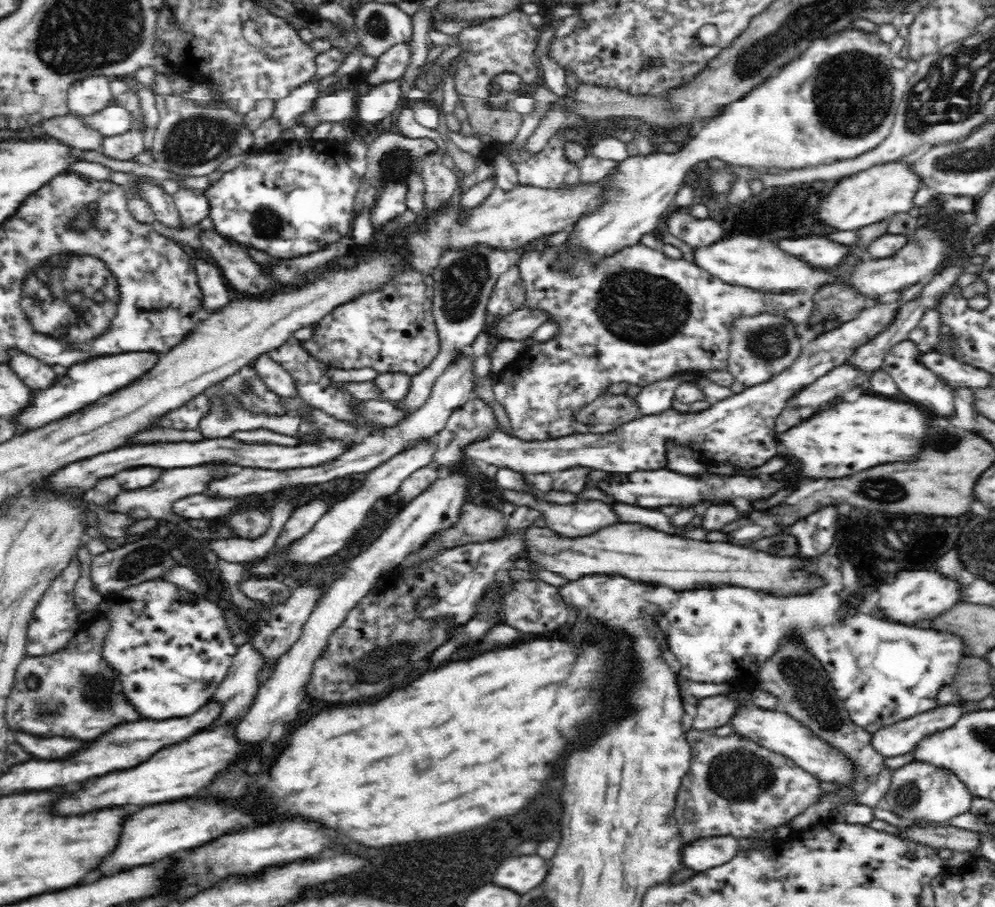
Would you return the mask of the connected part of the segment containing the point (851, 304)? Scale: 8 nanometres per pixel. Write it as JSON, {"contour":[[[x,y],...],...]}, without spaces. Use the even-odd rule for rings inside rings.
{"contour":[[[824,285],[819,292],[812,293],[815,302],[814,316],[811,317],[808,329],[814,334],[814,338],[824,334],[825,331],[834,330],[845,322],[855,319],[861,310],[873,305],[870,299],[864,299],[856,289],[850,285]]]}

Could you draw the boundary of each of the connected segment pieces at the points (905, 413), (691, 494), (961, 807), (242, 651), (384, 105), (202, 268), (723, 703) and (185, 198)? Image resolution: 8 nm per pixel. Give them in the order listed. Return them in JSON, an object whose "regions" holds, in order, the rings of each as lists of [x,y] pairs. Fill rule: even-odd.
{"regions":[[[[860,396],[856,402],[840,402],[804,420],[778,436],[778,442],[790,450],[792,458],[802,462],[802,474],[810,478],[844,478],[880,466],[880,462],[908,462],[908,458],[916,458],[916,450],[924,446],[928,428],[926,414],[908,402]]],[[[670,470],[656,471],[634,471],[632,474],[614,474],[610,476],[608,482],[598,484],[600,490],[610,492],[618,502],[624,504],[634,504],[642,508],[658,508],[658,506],[690,506],[690,504],[730,504],[736,498],[746,498],[746,500],[766,500],[774,496],[778,490],[784,490],[786,484],[772,480],[768,486],[762,484],[758,478],[746,478],[746,476],[732,475],[731,477],[714,476],[710,474],[708,482],[704,478],[690,478],[682,476]]],[[[912,761],[909,765],[896,769],[892,776],[890,790],[886,798],[877,802],[877,808],[889,810],[900,816],[899,827],[910,826],[912,822],[933,822],[946,824],[946,820],[960,816],[970,810],[973,796],[965,784],[952,772],[938,769],[926,762]]],[[[251,641],[237,646],[228,676],[210,699],[211,703],[221,705],[221,714],[212,726],[239,719],[248,710],[262,686],[259,674],[264,664],[265,658],[253,647]]],[[[399,80],[373,87],[366,96],[358,96],[355,110],[358,118],[369,124],[369,129],[374,129],[384,118],[390,117],[401,99]]],[[[198,251],[195,260],[196,274],[198,275],[198,284],[203,292],[203,310],[212,312],[216,308],[221,309],[230,302],[228,297],[228,287],[224,284],[224,278],[221,277],[220,270],[211,262],[208,262],[206,255]]],[[[716,695],[700,700],[698,716],[693,719],[693,729],[698,731],[712,731],[729,725],[734,711],[740,706],[740,701],[731,695]]],[[[178,189],[172,195],[184,228],[197,225],[209,216],[209,200],[203,191]]]]}

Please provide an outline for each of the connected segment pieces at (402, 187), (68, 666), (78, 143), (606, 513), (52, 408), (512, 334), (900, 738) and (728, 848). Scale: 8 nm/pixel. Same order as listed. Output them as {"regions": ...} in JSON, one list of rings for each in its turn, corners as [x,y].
{"regions":[[[[392,180],[384,187],[372,211],[371,222],[374,227],[383,227],[388,221],[392,221],[409,209],[406,204],[407,192],[406,180]]],[[[97,616],[87,622],[84,630],[77,633],[69,640],[69,643],[59,651],[48,656],[30,656],[26,654],[15,672],[15,681],[8,695],[5,716],[8,729],[13,732],[28,734],[42,734],[42,736],[64,736],[64,738],[80,738],[80,740],[92,740],[92,736],[106,734],[112,730],[112,726],[124,724],[124,722],[138,722],[144,720],[141,714],[136,714],[132,706],[128,706],[129,700],[125,697],[119,672],[108,664],[102,656],[105,638],[111,629],[111,622],[107,618]]],[[[70,113],[40,122],[37,131],[80,150],[100,151],[102,141],[106,137]]],[[[516,491],[503,492],[505,501],[514,503],[516,507],[530,507],[543,513],[547,527],[568,538],[578,538],[584,534],[594,534],[596,530],[610,526],[616,520],[610,504],[604,502],[578,502],[578,504],[550,504],[536,500],[530,494]]],[[[122,353],[114,356],[102,355],[102,358],[90,359],[90,362],[84,362],[84,364],[72,364],[67,368],[67,374],[57,378],[51,387],[41,391],[33,390],[29,406],[17,415],[13,420],[14,424],[22,432],[43,427],[59,418],[74,414],[104,395],[128,386],[145,372],[152,370],[159,358],[160,353]]],[[[522,307],[519,311],[498,319],[494,326],[504,339],[524,341],[533,337],[535,332],[548,322],[550,318],[541,310]]],[[[952,704],[929,710],[872,733],[872,746],[888,758],[908,754],[926,735],[952,727],[959,715],[959,707]]],[[[732,835],[699,838],[685,844],[682,860],[686,868],[700,873],[727,863],[740,848],[738,839]]]]}

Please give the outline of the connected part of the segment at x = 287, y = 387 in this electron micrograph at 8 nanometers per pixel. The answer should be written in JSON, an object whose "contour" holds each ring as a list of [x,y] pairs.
{"contour":[[[267,353],[256,361],[253,368],[257,370],[265,385],[278,396],[283,399],[300,397],[297,394],[296,383],[293,381],[292,375]]]}

